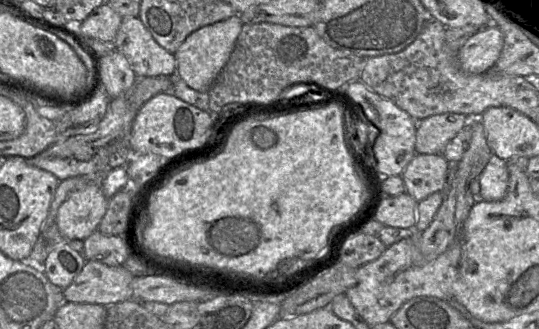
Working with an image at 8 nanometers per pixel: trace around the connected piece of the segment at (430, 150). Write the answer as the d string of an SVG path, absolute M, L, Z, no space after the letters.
M458 113L432 115L417 124L415 151L417 154L442 154L447 143L469 122Z

